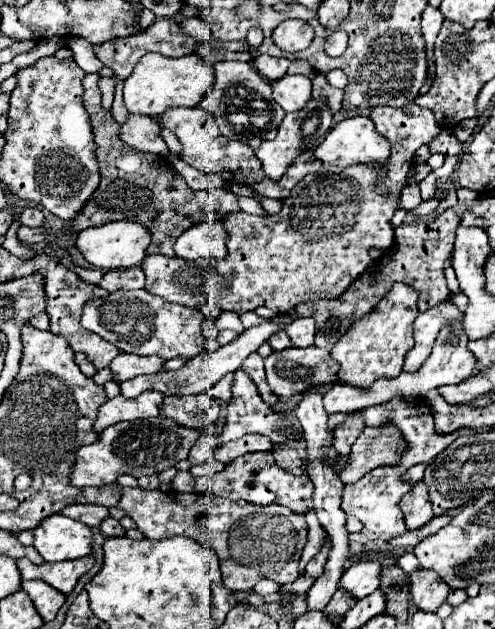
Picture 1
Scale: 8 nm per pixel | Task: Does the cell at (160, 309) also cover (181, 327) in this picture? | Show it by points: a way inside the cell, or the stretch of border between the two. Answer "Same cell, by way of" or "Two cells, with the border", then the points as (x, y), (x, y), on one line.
Same cell, by way of (170, 321)

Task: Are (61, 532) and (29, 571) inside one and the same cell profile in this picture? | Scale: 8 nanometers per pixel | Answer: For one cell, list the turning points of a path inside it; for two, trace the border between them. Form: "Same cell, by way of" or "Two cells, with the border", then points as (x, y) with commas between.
Two cells, with the border (45, 561), (49, 563), (63, 562), (64, 560), (77, 560), (92, 555)

